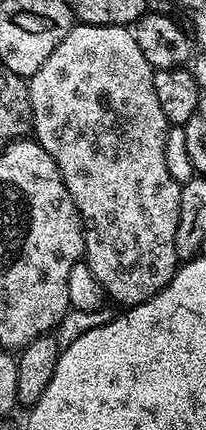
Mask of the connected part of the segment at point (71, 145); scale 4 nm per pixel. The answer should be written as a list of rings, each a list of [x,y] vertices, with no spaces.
[[[75,23],[70,29],[70,33],[52,50],[48,62],[36,70],[36,74],[29,77],[30,85],[30,105],[32,106],[33,139],[38,145],[56,162],[60,174],[64,178],[64,186],[68,186],[68,194],[72,194],[74,205],[78,211],[78,217],[82,220],[82,237],[86,239],[86,251],[84,262],[88,270],[100,282],[103,293],[110,296],[121,306],[133,306],[143,304],[148,298],[155,296],[157,292],[166,287],[168,281],[173,278],[180,261],[176,254],[176,222],[180,222],[180,190],[182,185],[168,174],[168,166],[164,166],[164,142],[168,125],[164,118],[164,110],[160,110],[160,102],[156,98],[156,86],[154,85],[155,69],[151,68],[148,58],[144,58],[144,53],[140,51],[140,46],[136,46],[136,38],[129,27],[121,24],[83,24]]]

